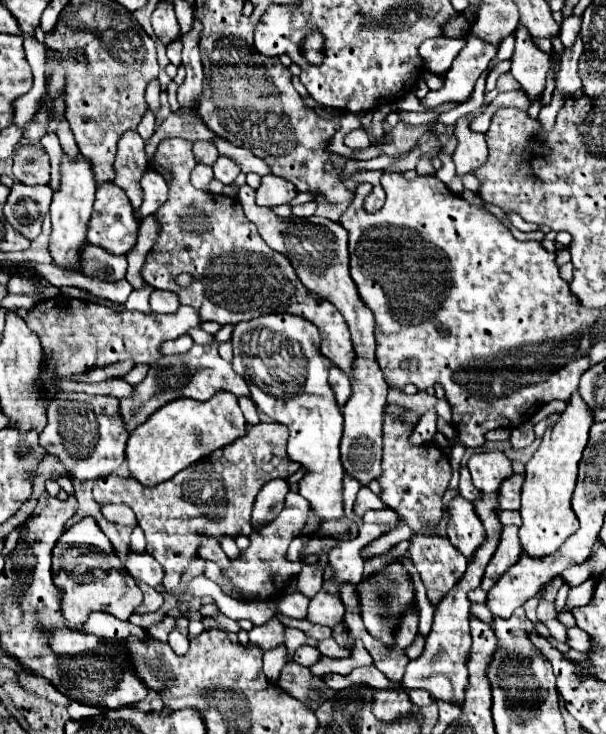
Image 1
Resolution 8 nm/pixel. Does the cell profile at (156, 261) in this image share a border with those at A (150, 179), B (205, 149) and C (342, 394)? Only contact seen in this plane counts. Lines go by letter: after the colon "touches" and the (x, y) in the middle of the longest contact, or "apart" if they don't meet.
A: touches (167, 198)
B: touches (193, 153)
C: touches (342, 370)

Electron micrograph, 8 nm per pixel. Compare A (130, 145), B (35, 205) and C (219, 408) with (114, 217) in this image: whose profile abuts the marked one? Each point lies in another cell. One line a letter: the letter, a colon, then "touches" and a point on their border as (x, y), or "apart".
A: touches (126, 194)
B: apart
C: apart

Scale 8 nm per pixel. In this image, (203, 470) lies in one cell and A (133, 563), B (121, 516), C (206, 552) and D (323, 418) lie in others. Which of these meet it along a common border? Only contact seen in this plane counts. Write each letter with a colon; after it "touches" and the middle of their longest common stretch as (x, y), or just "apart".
A: touches (159, 564)
B: touches (125, 505)
C: touches (207, 535)
D: touches (286, 443)

